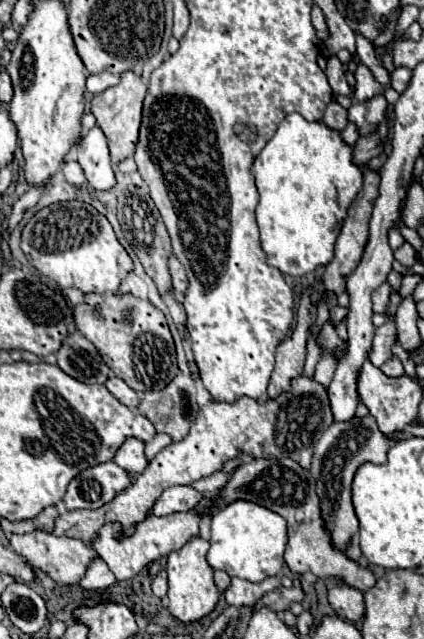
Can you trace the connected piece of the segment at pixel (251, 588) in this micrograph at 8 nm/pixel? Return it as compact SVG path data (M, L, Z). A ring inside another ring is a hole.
M269 577L261 583L251 583L243 579L233 579L231 587L225 591L227 607L253 607L265 593L277 589L281 583L277 577Z

